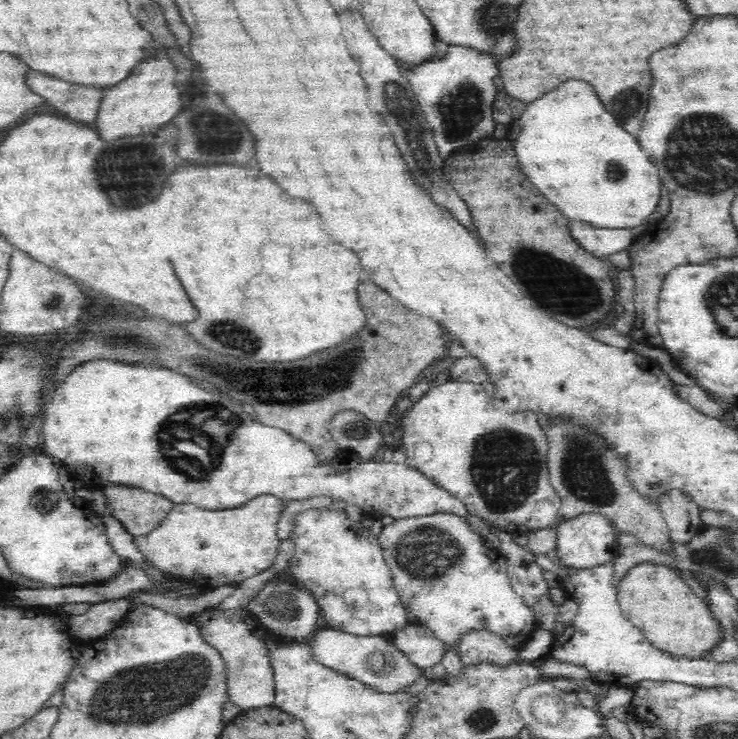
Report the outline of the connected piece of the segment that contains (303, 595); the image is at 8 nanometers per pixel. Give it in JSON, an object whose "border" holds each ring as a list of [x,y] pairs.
{"border":[[[287,578],[268,581],[260,590],[260,594],[254,598],[254,602],[248,602],[247,608],[268,634],[273,633],[279,638],[297,643],[306,641],[312,632],[315,633],[314,628],[320,616],[319,606],[310,591],[297,586]]]}

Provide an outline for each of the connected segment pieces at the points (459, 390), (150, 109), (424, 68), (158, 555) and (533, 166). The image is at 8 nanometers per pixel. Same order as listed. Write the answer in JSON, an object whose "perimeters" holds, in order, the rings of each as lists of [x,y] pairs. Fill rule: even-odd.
{"perimeters":[[[[486,380],[480,384],[472,382],[445,382],[444,384],[435,386],[426,392],[426,396],[422,400],[418,400],[405,412],[403,417],[403,438],[402,446],[406,453],[405,463],[414,470],[418,471],[428,478],[434,485],[446,490],[454,499],[462,502],[466,507],[469,515],[482,518],[489,526],[498,526],[504,532],[514,535],[528,534],[542,528],[555,528],[561,521],[559,511],[561,508],[561,498],[554,489],[550,488],[550,474],[548,474],[548,440],[546,434],[542,430],[542,426],[538,424],[534,414],[504,414],[500,410],[496,410],[497,405],[493,402],[494,385]]],[[[166,58],[148,60],[146,64],[136,66],[134,74],[118,86],[104,92],[99,104],[94,130],[98,130],[100,140],[112,142],[118,138],[149,135],[159,132],[166,123],[182,110],[180,95],[174,88],[174,68]]],[[[452,43],[444,54],[444,58],[434,58],[431,61],[417,65],[406,74],[411,89],[414,91],[421,111],[424,113],[428,124],[432,126],[433,137],[439,148],[439,155],[449,158],[458,149],[462,149],[478,140],[491,138],[495,129],[492,114],[492,104],[498,96],[498,56],[487,54],[486,51],[476,47],[467,47]]],[[[262,494],[251,498],[243,506],[226,510],[205,510],[191,503],[175,504],[172,511],[146,534],[134,535],[134,547],[143,556],[145,563],[166,577],[173,577],[179,582],[211,589],[219,585],[234,585],[262,574],[269,569],[277,557],[278,543],[277,524],[281,517],[283,502],[271,495]]],[[[568,80],[562,82],[560,86],[556,86],[554,90],[550,90],[548,94],[544,94],[542,98],[534,100],[532,104],[526,106],[523,110],[522,116],[513,119],[507,131],[507,138],[513,144],[515,155],[517,156],[521,171],[527,176],[527,179],[532,185],[536,186],[538,190],[546,196],[547,200],[556,206],[556,210],[562,213],[569,221],[582,221],[588,225],[594,225],[599,229],[629,229],[635,226],[640,226],[643,220],[648,219],[652,214],[660,200],[660,178],[658,178],[658,170],[652,166],[652,162],[648,160],[648,156],[642,152],[640,143],[637,138],[630,136],[622,124],[604,110],[602,102],[598,100],[598,96],[594,94],[594,90],[582,82],[582,80]]]]}

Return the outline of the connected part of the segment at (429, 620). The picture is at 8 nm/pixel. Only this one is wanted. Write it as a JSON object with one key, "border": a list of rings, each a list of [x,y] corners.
{"border":[[[439,511],[426,516],[396,519],[384,525],[377,542],[391,572],[394,588],[404,605],[410,623],[429,628],[448,649],[457,648],[460,638],[472,630],[486,628],[501,636],[511,647],[521,647],[537,629],[533,610],[511,587],[507,564],[501,552],[487,545],[487,540],[476,533],[465,517]]]}

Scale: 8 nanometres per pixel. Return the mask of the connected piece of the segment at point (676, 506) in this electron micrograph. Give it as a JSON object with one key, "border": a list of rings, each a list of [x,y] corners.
{"border":[[[671,491],[670,495],[663,497],[659,510],[676,544],[689,544],[704,526],[702,510],[680,491]]]}

